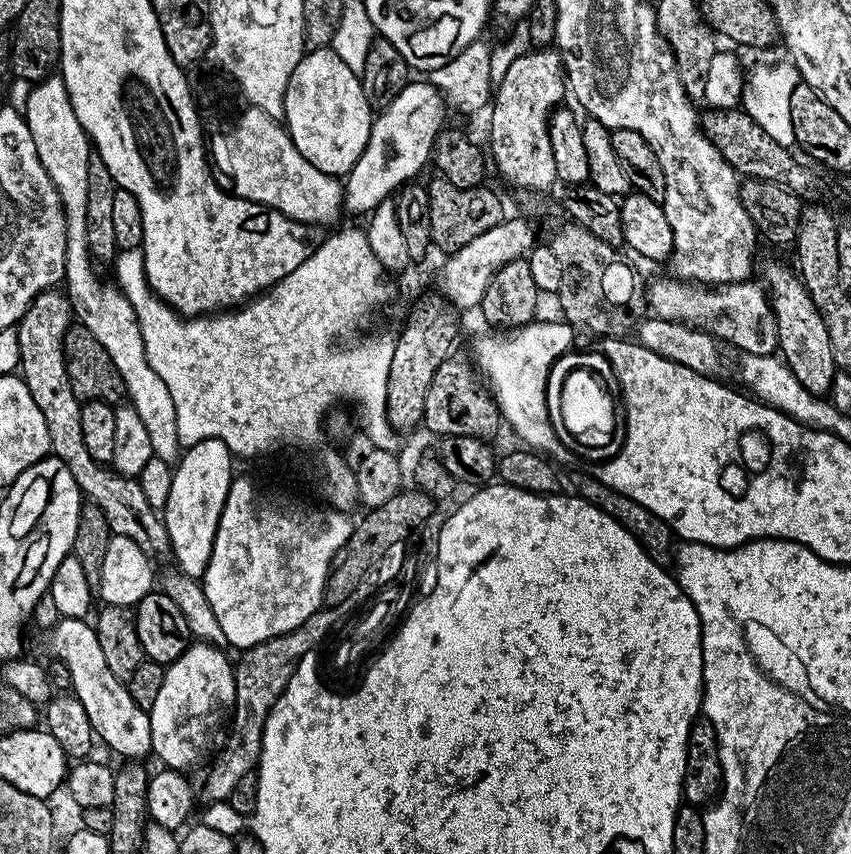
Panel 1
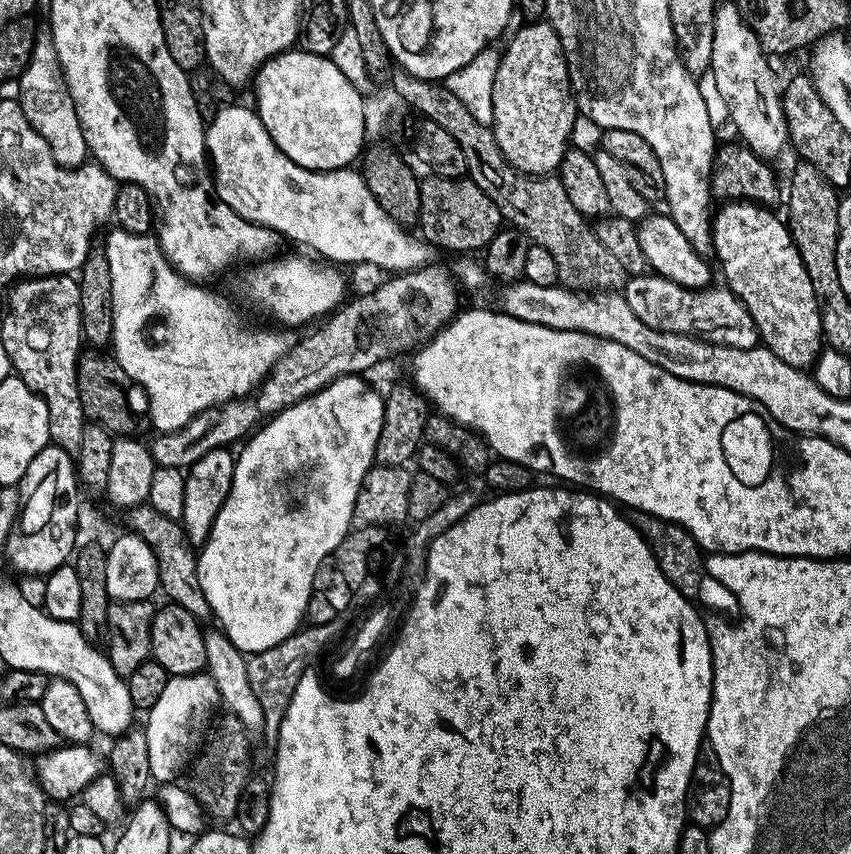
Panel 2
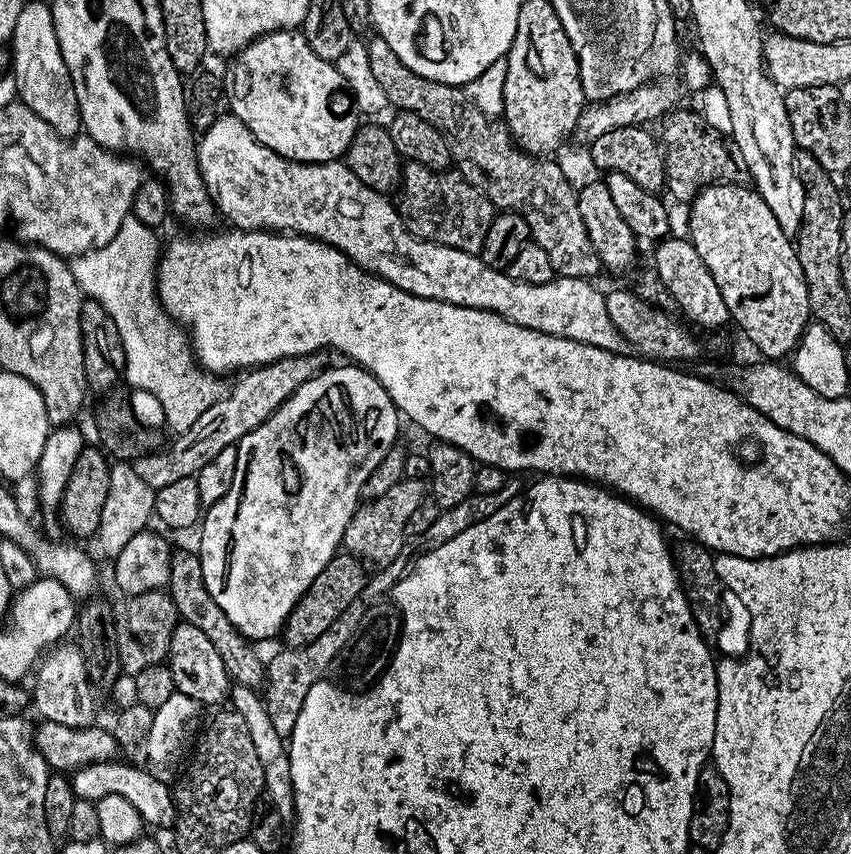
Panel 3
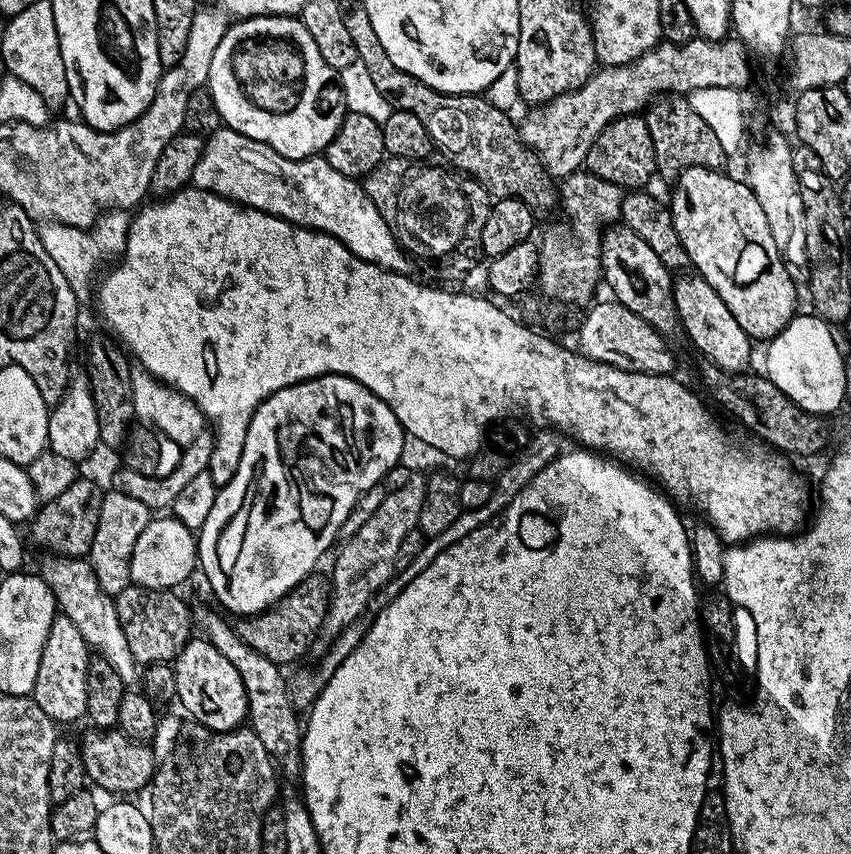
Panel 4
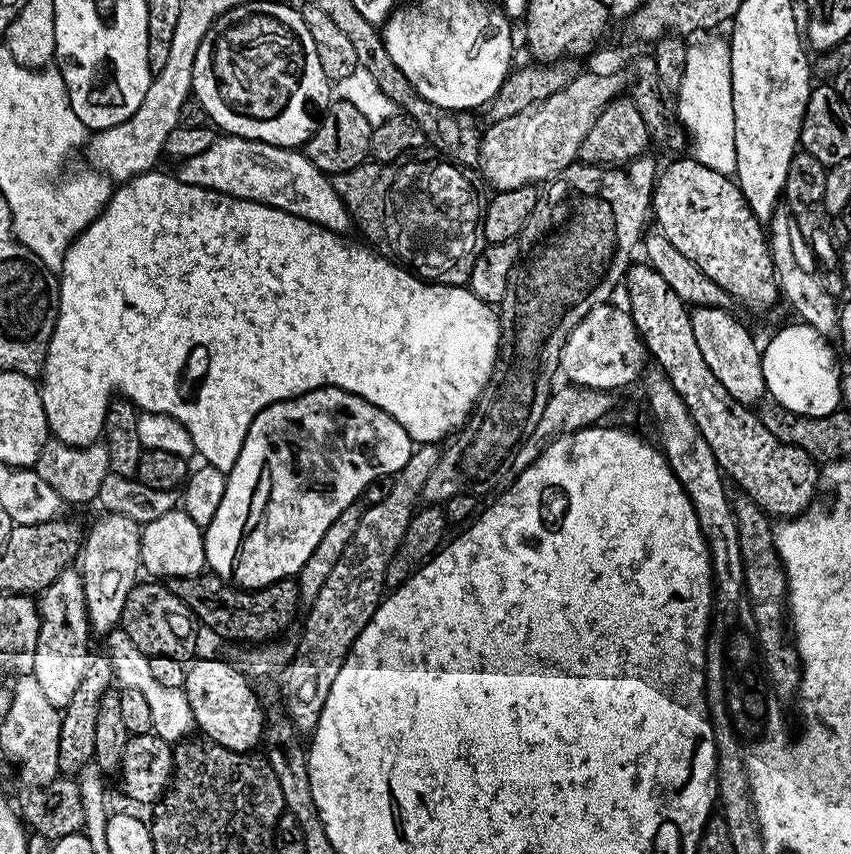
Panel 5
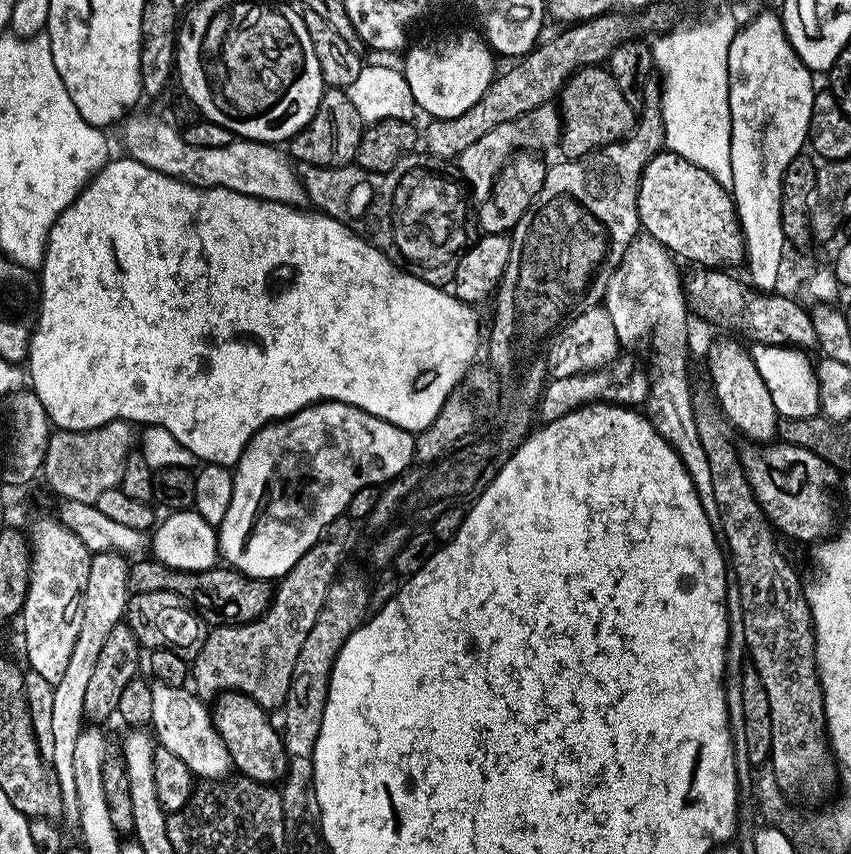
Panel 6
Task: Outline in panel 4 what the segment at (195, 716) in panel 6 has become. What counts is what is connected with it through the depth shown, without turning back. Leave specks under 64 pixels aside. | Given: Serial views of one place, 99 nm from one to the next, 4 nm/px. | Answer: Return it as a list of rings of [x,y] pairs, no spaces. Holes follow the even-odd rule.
[[[48,554],[45,557],[38,572],[50,586],[57,609],[63,616],[70,618],[74,626],[78,626],[88,646],[116,668],[125,685],[133,685],[132,682],[136,682],[140,676],[137,662],[127,645],[126,634],[122,632],[122,622],[118,622],[115,599],[107,596],[102,586],[98,586],[91,562],[78,556]]]

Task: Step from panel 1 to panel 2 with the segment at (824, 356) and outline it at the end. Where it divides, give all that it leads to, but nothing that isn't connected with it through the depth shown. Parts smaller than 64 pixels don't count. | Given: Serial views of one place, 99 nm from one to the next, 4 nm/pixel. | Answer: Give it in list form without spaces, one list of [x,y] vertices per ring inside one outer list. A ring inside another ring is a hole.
[[[745,200],[728,202],[720,207],[715,209],[712,218],[712,252],[720,263],[723,283],[738,297],[742,306],[746,306],[763,347],[782,358],[786,366],[811,369],[821,354],[824,331],[818,302],[814,298],[814,286],[810,286],[810,274],[806,274],[806,266],[802,266],[802,258],[792,240],[792,233],[788,231],[787,223],[781,217],[779,220],[775,211]]]

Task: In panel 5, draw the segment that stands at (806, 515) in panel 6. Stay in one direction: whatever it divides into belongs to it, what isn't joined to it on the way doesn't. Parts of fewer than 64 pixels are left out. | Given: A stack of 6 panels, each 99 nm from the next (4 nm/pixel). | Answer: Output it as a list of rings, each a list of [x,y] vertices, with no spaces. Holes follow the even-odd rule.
[[[647,262],[633,263],[622,284],[625,289],[628,287],[627,307],[630,309],[634,326],[640,333],[640,339],[644,341],[647,355],[656,359],[655,367],[664,373],[670,386],[678,390],[678,398],[686,402],[686,410],[690,410],[694,426],[698,426],[702,438],[706,438],[706,446],[710,446],[720,471],[731,483],[733,480],[740,487],[739,491],[749,496],[769,517],[791,518],[807,512],[815,501],[812,499],[816,496],[816,483],[819,485],[822,480],[817,461],[813,460],[810,454],[806,454],[806,450],[798,450],[798,446],[778,442],[778,438],[774,438],[774,434],[770,434],[770,430],[762,426],[759,415],[749,405],[735,400],[730,390],[726,390],[726,386],[722,386],[718,378],[714,378],[714,370],[706,366],[706,358],[702,358],[702,350],[698,350],[698,342],[694,339],[691,311],[686,307],[684,300],[678,298],[678,294],[674,294],[670,286],[666,286],[666,281],[662,279],[662,274],[658,274],[658,270],[651,268]]]

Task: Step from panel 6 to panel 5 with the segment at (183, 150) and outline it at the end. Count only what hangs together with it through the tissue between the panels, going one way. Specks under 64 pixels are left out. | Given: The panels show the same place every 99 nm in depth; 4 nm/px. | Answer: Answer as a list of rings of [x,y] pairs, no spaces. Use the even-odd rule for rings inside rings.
[[[224,134],[213,142],[210,150],[189,156],[181,164],[184,165],[178,169],[178,175],[187,184],[286,210],[331,232],[344,234],[348,227],[353,227],[352,215],[334,190],[329,173],[318,170],[303,151]]]

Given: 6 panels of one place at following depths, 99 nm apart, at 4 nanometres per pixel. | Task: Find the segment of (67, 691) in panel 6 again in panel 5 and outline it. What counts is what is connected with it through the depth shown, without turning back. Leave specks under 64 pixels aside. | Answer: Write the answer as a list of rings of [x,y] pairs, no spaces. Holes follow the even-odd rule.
[[[105,511],[101,520],[87,529],[84,543],[80,545],[78,571],[84,587],[84,601],[88,611],[88,623],[93,633],[107,634],[120,623],[122,606],[126,606],[126,594],[138,583],[140,566],[140,529],[125,514]]]

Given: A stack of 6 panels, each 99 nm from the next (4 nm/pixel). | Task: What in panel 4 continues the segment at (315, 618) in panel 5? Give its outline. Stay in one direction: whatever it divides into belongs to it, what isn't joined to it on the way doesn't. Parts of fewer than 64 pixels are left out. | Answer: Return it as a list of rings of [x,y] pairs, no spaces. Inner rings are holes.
[[[413,474],[406,486],[385,491],[382,506],[370,514],[370,519],[349,540],[339,545],[340,553],[332,564],[330,583],[332,597],[328,603],[328,613],[321,628],[321,635],[328,639],[335,639],[342,629],[353,620],[363,617],[364,611],[375,601],[380,587],[393,579],[397,571],[396,555],[398,546],[402,546],[402,538],[410,534],[420,523],[422,502],[426,502],[427,479],[423,475]]]

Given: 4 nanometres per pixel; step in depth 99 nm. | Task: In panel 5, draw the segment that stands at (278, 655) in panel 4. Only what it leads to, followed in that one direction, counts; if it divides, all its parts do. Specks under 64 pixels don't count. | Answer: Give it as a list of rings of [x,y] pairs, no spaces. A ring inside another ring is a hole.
[[[173,576],[166,586],[191,610],[201,625],[217,632],[224,640],[241,640],[241,645],[251,646],[283,637],[292,624],[296,611],[302,607],[300,585],[289,578],[276,581],[265,588],[252,590],[229,584],[221,576]]]

